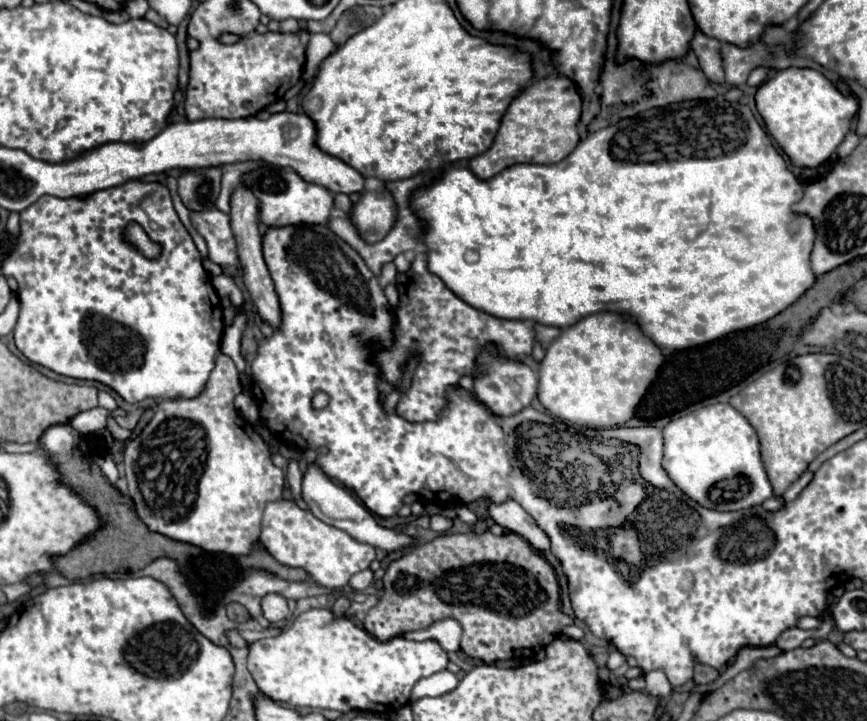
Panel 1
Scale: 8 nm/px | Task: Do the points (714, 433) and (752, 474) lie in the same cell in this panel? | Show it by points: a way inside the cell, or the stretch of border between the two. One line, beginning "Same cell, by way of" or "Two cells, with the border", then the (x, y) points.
Same cell, by way of (750, 463)

